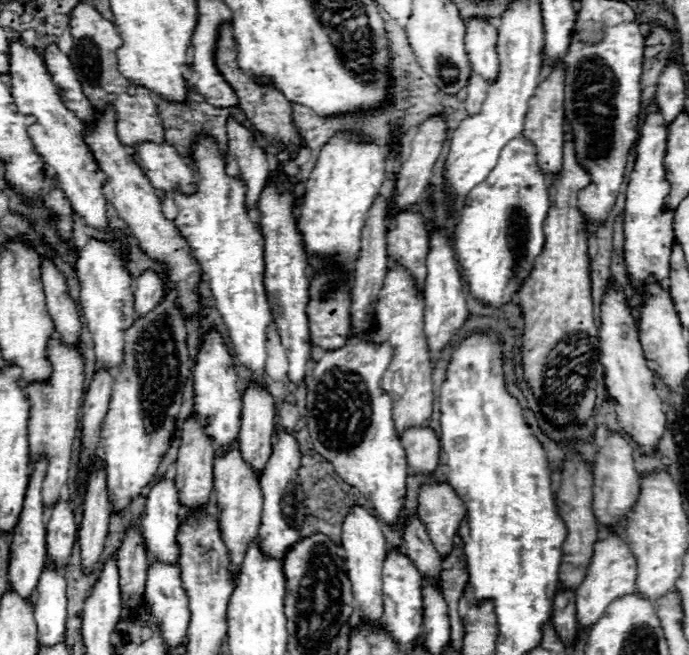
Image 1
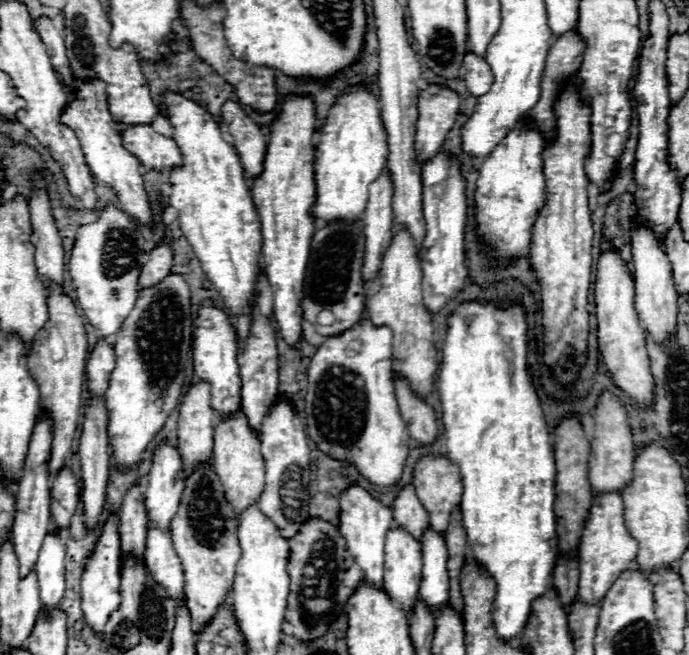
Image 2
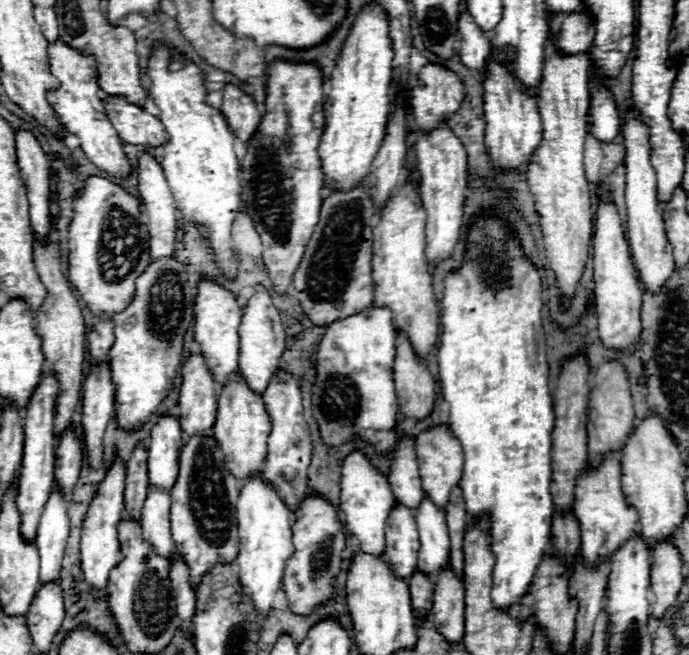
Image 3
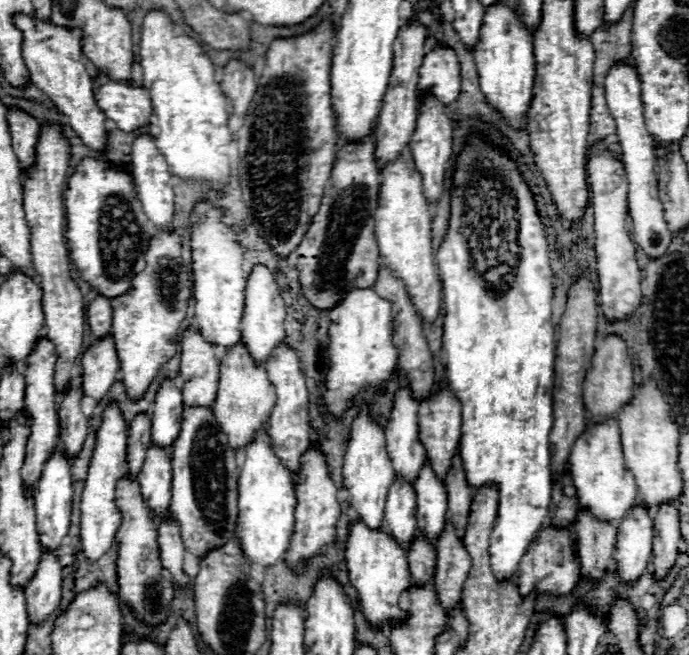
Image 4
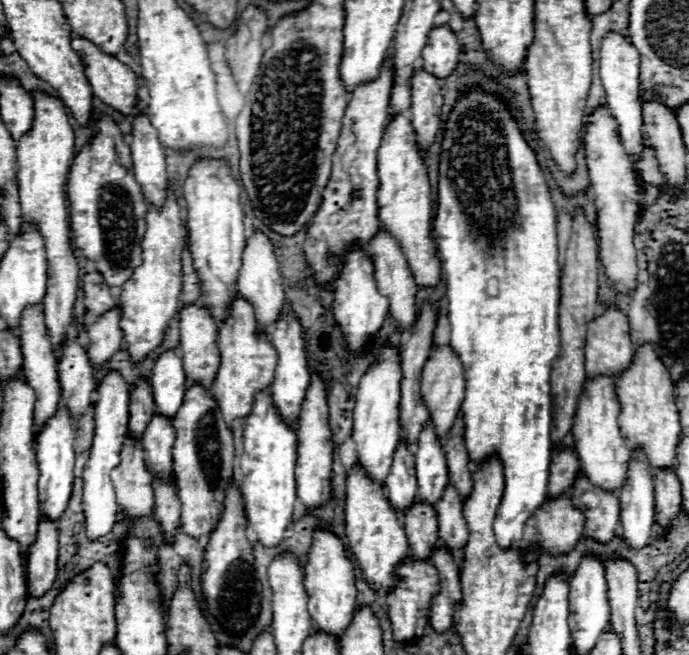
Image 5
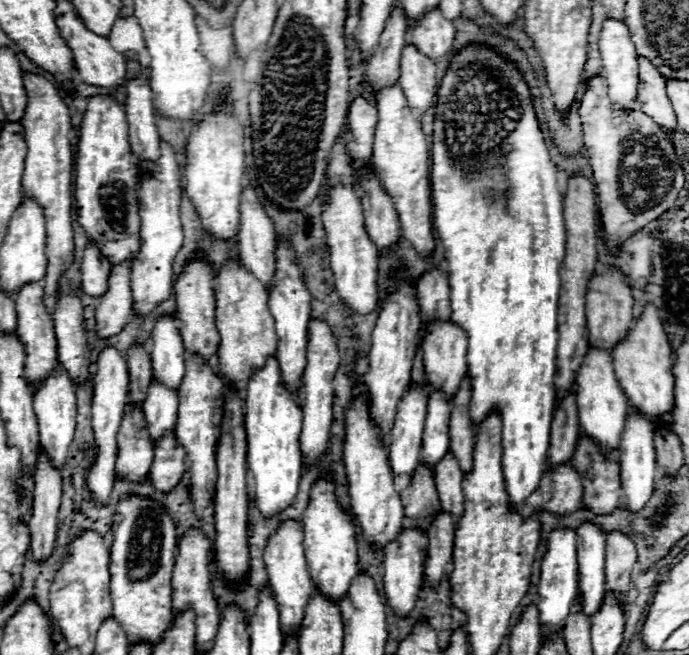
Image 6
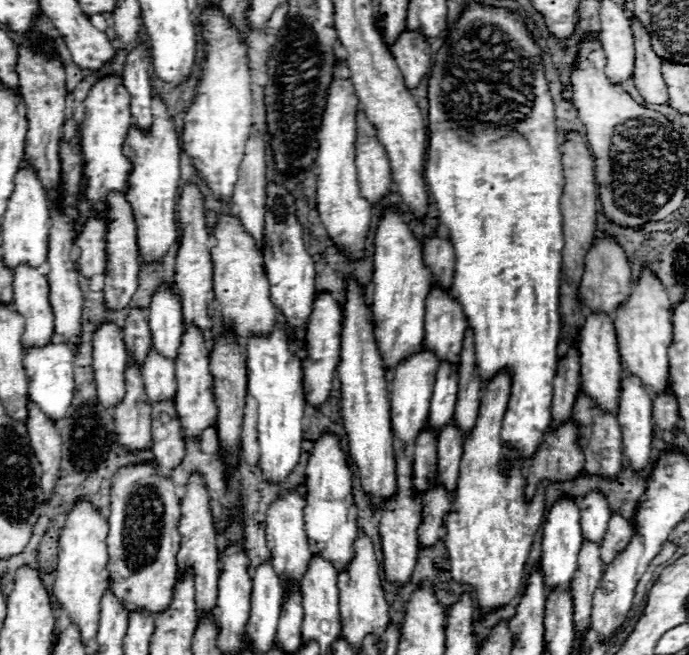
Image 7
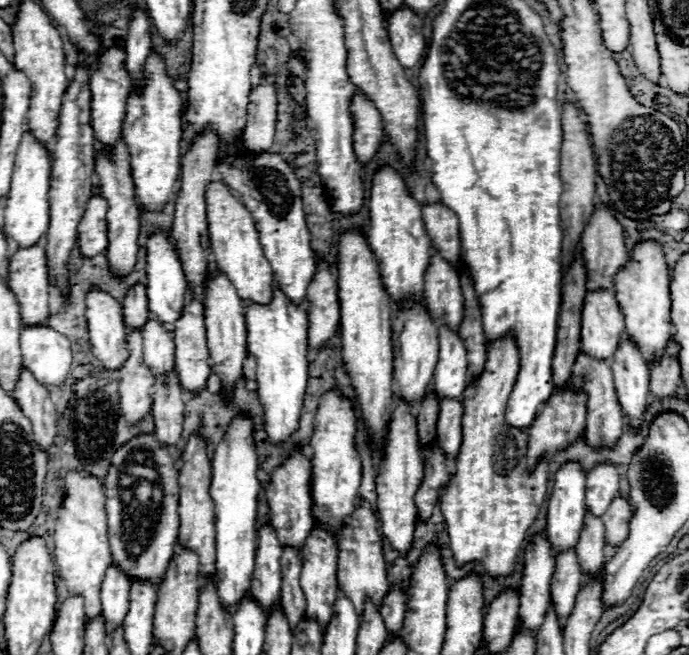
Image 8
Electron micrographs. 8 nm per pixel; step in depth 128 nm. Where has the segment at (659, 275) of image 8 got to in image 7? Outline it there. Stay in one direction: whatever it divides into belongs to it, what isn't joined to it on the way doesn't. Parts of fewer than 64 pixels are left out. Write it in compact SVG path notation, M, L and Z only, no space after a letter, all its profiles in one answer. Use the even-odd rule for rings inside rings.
M648 266L642 268L626 302L616 308L614 326L618 332L618 350L624 368L630 374L640 376L648 394L662 392L668 380L668 346L672 340L672 314L666 288Z

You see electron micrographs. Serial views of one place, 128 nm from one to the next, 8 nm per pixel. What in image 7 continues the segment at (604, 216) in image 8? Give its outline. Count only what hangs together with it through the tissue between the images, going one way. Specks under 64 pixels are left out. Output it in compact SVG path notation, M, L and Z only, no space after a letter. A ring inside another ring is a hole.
M602 234L592 242L592 248L586 254L586 268L580 282L580 296L588 308L614 314L616 306L628 298L630 290L632 290L632 278L630 278L628 256L610 234Z

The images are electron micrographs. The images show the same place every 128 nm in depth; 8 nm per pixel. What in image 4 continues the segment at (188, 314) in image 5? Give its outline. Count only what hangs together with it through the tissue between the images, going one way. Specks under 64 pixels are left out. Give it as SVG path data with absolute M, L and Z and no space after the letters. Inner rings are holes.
M186 328L180 340L182 362L180 382L184 394L184 406L210 406L218 388L220 362L216 358L216 346L206 342L200 330Z

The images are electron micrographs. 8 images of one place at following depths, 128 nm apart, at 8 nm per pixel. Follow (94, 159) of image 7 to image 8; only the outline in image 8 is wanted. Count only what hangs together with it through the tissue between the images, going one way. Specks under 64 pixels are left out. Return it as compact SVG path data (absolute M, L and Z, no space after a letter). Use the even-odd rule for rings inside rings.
M114 44L106 48L98 56L98 68L92 72L90 78L90 92L92 92L92 128L94 128L94 138L100 144L114 144L120 134L122 134L122 120L126 114L126 100L132 92L132 82L130 74L124 66L126 60L126 48L122 44Z

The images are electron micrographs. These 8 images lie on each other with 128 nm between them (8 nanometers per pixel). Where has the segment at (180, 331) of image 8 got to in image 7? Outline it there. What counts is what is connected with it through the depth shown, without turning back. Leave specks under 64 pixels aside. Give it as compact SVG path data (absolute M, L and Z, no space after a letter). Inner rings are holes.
M186 324L182 334L182 344L178 348L176 356L176 410L182 420L184 436L198 436L204 428L214 424L216 420L216 404L214 404L214 390L212 390L212 376L210 376L210 360L208 360L208 348L202 332L196 328L196 324Z

